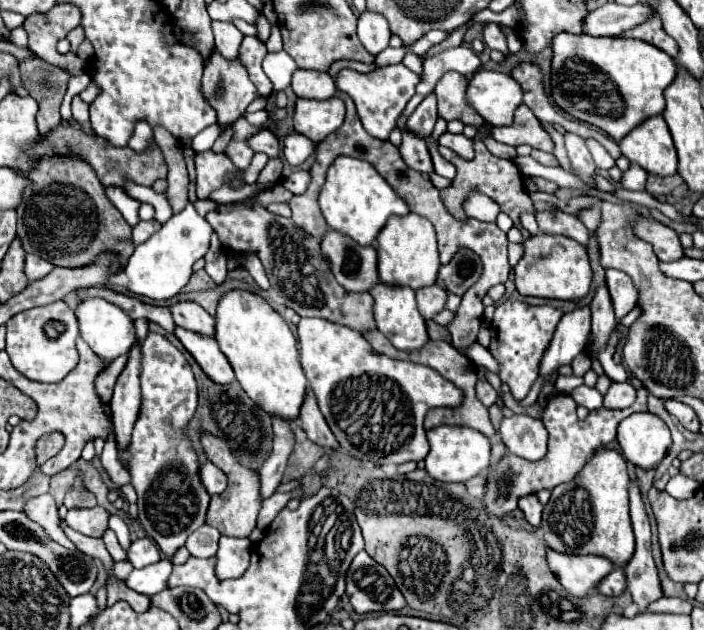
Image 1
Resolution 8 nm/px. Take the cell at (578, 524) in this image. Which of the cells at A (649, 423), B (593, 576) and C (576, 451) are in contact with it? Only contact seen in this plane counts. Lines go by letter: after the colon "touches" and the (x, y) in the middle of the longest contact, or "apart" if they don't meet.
A: touches (622, 455)
B: touches (581, 555)
C: touches (581, 469)

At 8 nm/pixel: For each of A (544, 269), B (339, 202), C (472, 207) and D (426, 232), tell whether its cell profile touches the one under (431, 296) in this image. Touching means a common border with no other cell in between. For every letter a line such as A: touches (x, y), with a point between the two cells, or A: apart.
A: apart
B: apart
C: apart
D: touches (425, 287)

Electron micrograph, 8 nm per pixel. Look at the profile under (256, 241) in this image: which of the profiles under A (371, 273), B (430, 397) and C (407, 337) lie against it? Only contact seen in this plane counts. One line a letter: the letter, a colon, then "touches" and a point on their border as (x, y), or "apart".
A: touches (333, 273)
B: touches (335, 322)
C: touches (373, 310)

